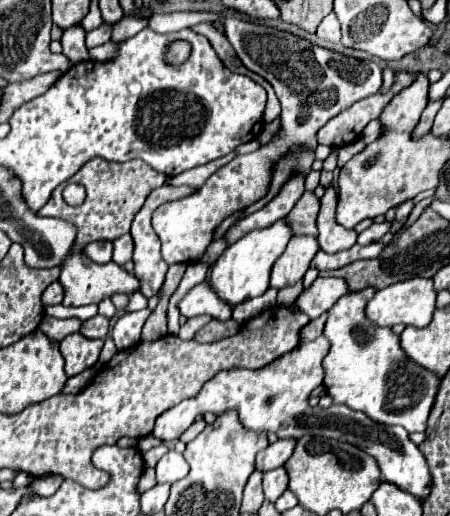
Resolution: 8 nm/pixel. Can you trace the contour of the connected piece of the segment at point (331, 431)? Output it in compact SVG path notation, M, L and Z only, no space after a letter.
M320 335L314 341L300 343L294 351L282 355L278 361L272 361L270 365L262 369L228 369L220 371L214 379L210 379L204 389L198 393L194 399L186 399L172 407L170 411L162 413L156 419L152 435L160 441L172 441L178 439L188 427L188 431L180 437L180 441L188 443L192 441L202 429L204 421L196 419L204 411L212 413L222 413L228 409L238 409L240 421L246 429L252 431L266 431L266 433L276 433L280 439L286 437L328 437L328 439L338 439L346 441L358 449L366 449L378 465L382 465L382 475L386 481L392 485L398 485L398 489L414 495L416 499L424 499L430 493L432 487L432 475L426 463L424 453L418 449L416 443L410 441L410 435L404 427L386 427L364 413L358 413L350 407L330 407L330 409L320 409L320 407L310 407L308 405L308 395L322 385L324 379L324 367L322 359L330 351L330 341Z

